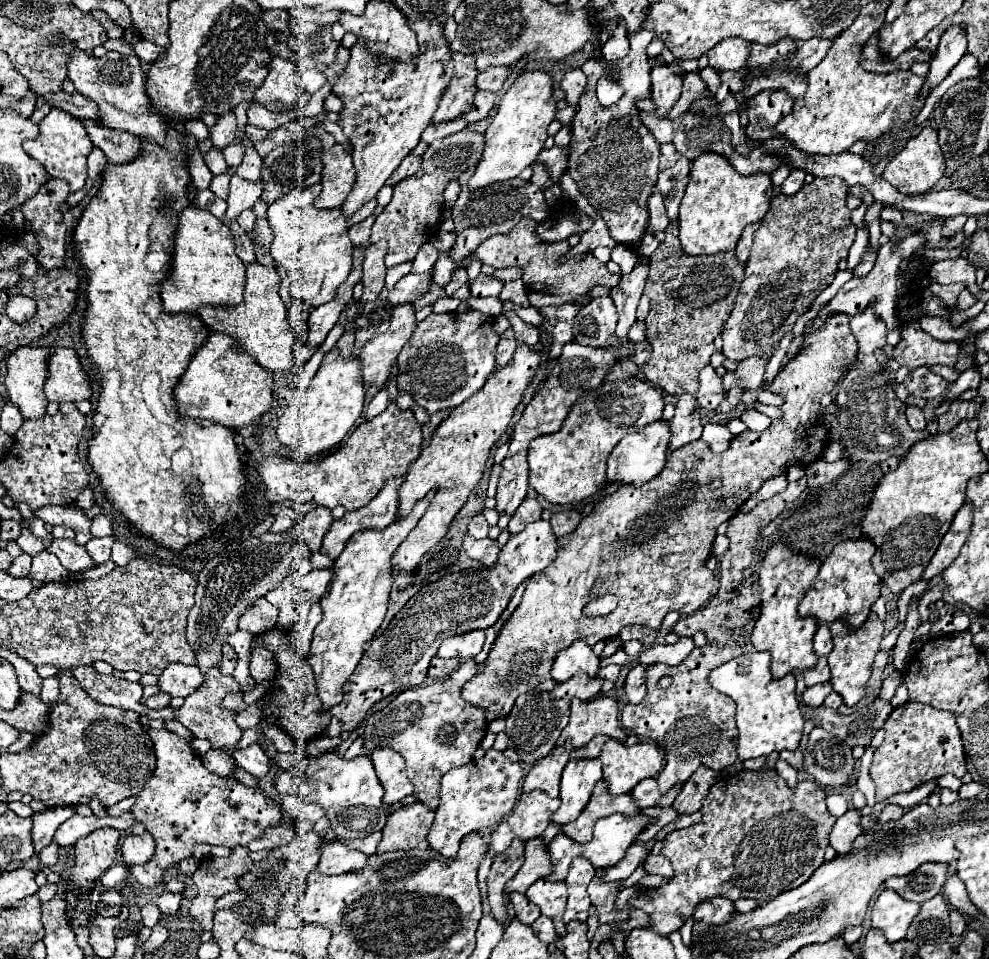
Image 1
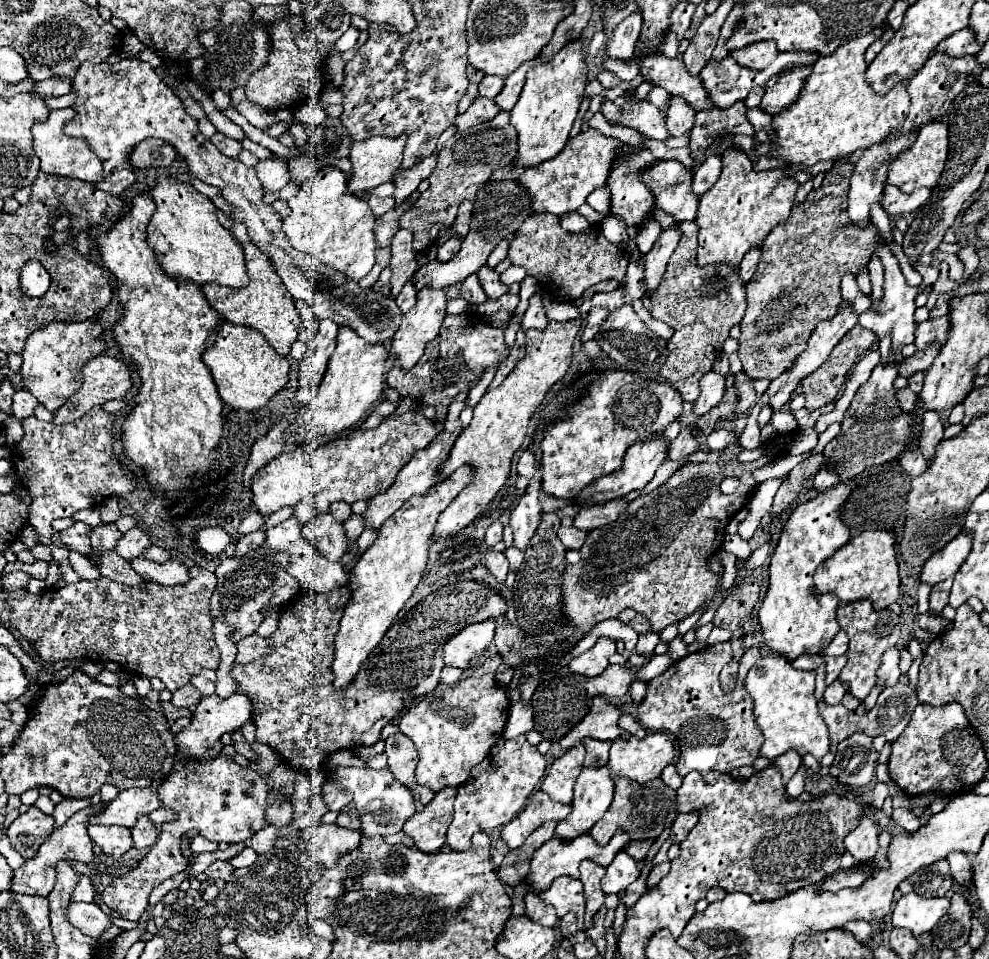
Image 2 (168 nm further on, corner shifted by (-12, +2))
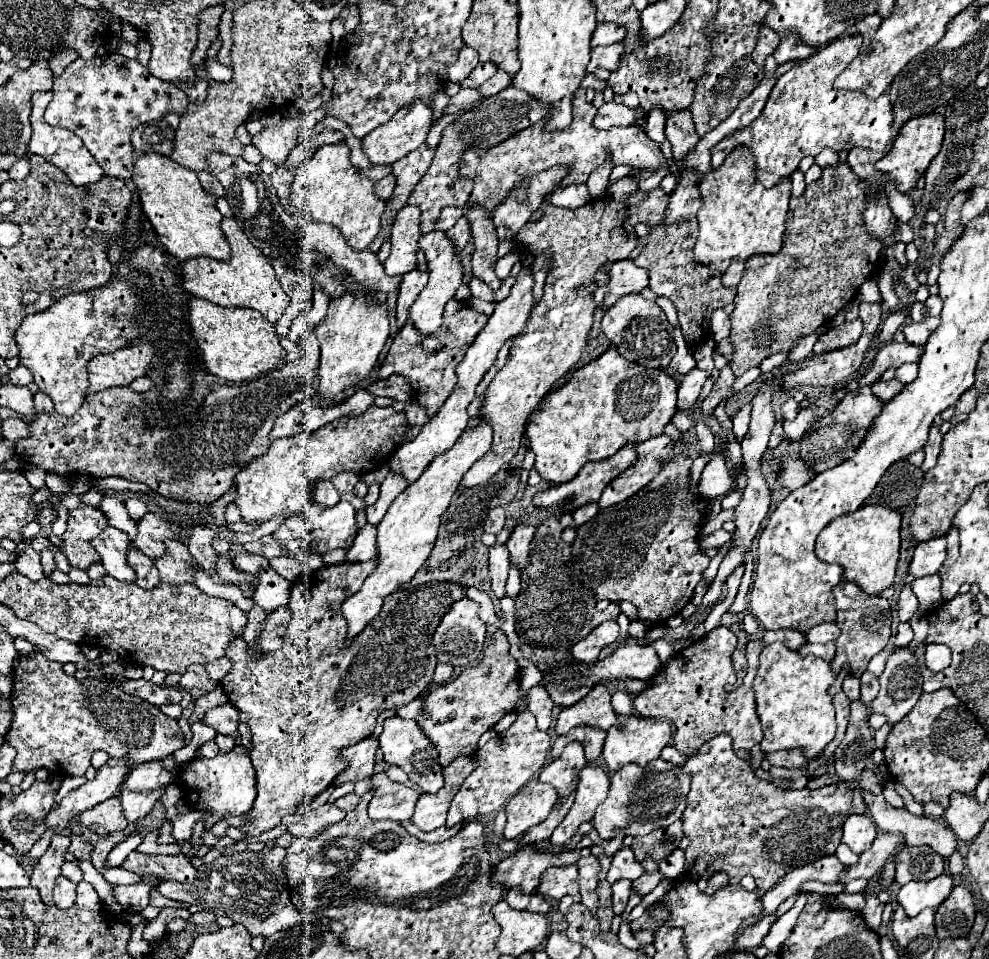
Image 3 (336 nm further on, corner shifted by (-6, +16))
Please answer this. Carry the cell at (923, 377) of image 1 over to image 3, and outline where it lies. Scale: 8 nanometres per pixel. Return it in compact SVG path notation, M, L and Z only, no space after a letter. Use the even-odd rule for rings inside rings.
M903 364L897 368L897 380L901 380L903 384L909 384L915 376L917 376L917 364Z

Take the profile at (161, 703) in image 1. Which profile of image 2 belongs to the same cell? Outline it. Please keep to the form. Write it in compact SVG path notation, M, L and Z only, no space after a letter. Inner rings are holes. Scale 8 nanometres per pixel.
M187 684L183 688L179 688L177 692L173 692L173 706L177 708L189 708L189 706L195 706L203 696L199 694L199 690L193 686L193 684Z

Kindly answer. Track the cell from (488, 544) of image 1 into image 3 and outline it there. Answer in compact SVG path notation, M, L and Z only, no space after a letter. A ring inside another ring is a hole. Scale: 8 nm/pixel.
M489 546L489 578L497 598L505 596L505 582L509 570L509 556L505 546Z

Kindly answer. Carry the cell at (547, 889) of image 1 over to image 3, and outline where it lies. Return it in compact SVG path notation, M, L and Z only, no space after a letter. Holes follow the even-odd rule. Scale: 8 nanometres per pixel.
M559 866L559 868L547 868L541 876L541 884L537 892L551 900L561 900L565 894L573 896L577 902L579 888L577 888L577 866Z

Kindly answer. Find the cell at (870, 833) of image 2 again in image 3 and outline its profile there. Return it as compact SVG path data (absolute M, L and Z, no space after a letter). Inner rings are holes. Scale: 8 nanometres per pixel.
M869 814L849 816L843 824L843 842L855 852L861 854L863 850L871 848L877 836L877 826Z

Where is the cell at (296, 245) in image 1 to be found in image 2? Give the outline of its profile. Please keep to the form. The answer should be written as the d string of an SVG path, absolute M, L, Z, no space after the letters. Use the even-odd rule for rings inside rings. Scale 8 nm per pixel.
M339 168L319 170L309 182L303 184L299 194L289 200L289 208L291 208L291 214L283 220L283 232L297 250L311 254L321 262L345 272L347 278L353 278L355 282L359 282L365 274L369 274L369 270L375 264L375 236L373 236L375 216L363 198L347 190L347 178Z

